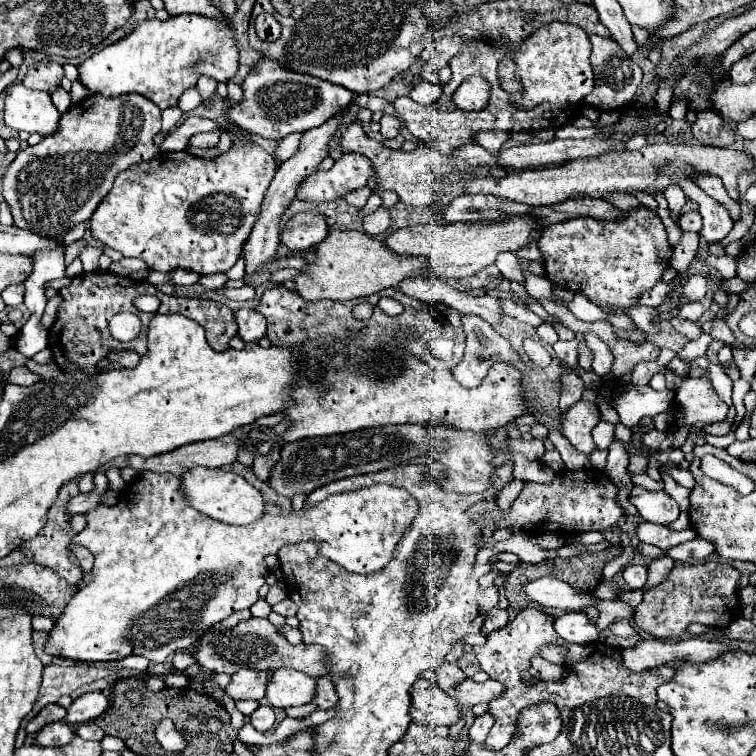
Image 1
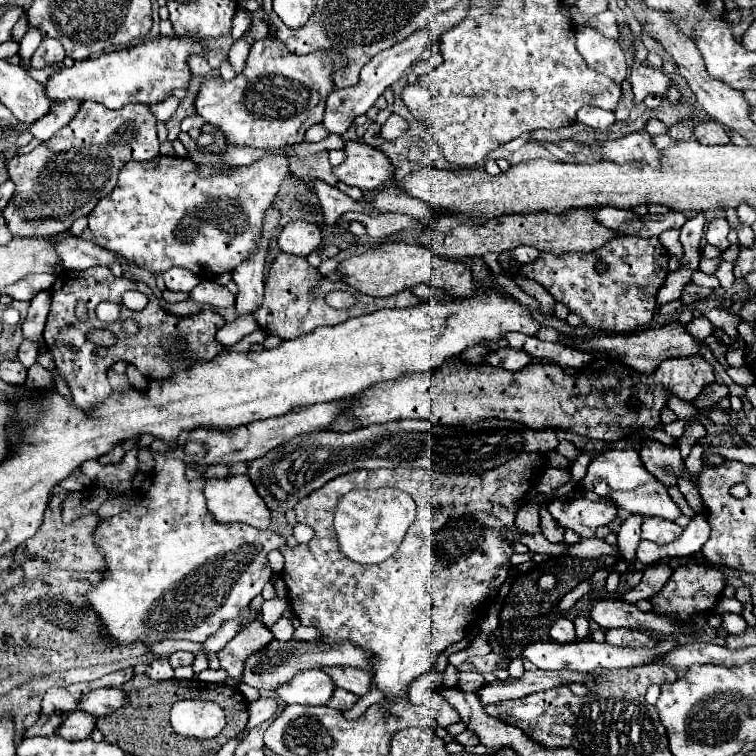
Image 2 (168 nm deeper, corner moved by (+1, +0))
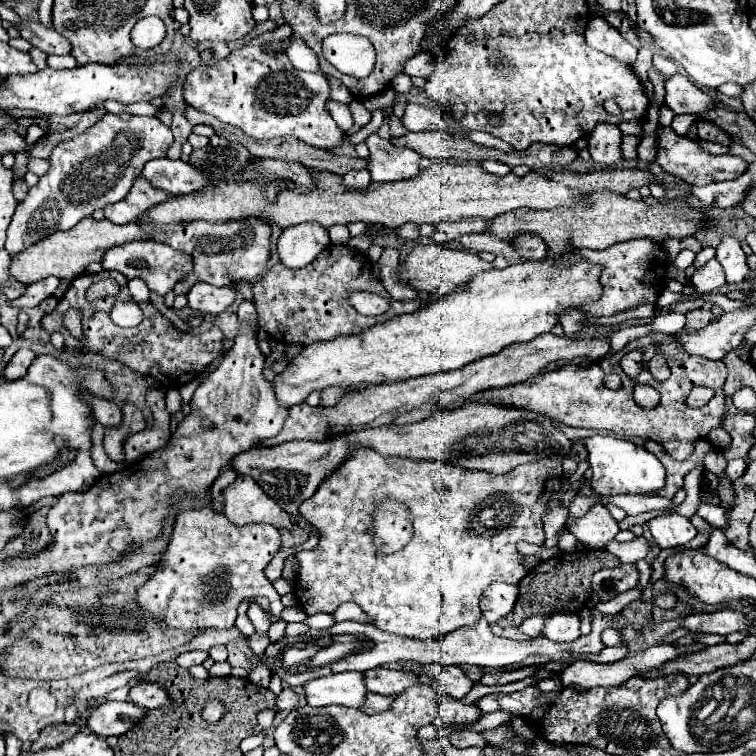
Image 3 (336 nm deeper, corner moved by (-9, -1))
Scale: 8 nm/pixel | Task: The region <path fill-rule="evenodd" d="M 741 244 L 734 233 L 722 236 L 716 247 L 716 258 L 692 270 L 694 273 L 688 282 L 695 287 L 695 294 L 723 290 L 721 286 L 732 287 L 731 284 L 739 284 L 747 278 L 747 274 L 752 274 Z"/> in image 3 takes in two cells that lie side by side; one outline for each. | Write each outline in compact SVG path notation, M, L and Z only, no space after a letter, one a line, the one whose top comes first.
M726 233L720 239L719 245L716 247L716 260L720 262L725 276L727 286L731 284L739 284L747 278L747 274L751 275L747 256L741 249L741 241L735 237L734 233Z
M712 258L705 266L692 271L694 273L688 282L695 287L695 294L723 290L721 286L727 288L724 270L716 258Z

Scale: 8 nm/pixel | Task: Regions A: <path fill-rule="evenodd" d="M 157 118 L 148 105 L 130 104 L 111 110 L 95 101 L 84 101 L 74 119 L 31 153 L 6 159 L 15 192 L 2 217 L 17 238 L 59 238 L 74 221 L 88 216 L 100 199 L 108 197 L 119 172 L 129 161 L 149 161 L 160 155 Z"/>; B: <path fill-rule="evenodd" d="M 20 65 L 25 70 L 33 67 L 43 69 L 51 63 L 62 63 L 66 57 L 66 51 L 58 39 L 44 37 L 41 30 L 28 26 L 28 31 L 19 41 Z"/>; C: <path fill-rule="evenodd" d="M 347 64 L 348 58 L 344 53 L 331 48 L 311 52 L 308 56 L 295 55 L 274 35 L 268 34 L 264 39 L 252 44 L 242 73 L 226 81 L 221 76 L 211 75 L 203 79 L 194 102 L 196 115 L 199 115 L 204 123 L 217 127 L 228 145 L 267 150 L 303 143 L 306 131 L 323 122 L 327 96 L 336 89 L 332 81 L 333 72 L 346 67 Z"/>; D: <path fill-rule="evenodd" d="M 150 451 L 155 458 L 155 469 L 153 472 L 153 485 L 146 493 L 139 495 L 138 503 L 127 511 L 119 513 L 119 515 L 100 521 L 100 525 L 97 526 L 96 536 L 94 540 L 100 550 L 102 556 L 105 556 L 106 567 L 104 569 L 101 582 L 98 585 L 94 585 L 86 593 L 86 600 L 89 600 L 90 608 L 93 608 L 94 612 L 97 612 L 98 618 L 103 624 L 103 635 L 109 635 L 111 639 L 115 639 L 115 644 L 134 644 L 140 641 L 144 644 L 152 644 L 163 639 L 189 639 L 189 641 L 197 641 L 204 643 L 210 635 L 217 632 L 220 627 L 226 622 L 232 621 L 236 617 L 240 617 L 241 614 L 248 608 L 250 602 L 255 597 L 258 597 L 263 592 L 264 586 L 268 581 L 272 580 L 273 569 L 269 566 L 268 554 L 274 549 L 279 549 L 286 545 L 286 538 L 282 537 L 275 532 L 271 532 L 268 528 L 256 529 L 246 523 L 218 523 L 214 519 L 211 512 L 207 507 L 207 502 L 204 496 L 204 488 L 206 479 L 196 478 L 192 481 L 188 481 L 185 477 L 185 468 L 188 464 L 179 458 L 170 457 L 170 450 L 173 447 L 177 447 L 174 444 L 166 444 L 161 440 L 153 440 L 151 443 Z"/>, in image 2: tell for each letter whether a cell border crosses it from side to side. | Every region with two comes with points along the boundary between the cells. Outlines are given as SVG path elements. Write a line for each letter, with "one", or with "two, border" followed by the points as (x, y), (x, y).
A: one
B: two, border (44, 37), (30, 56), (30, 65)
C: one
D: one

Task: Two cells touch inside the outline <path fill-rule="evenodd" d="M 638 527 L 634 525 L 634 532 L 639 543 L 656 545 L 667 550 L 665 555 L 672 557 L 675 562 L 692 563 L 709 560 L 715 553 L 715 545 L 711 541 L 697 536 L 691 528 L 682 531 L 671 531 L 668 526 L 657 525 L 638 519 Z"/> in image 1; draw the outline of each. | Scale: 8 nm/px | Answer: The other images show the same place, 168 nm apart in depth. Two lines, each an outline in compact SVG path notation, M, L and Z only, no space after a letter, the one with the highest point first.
M638 519L638 527L634 525L634 532L639 539L639 543L656 545L660 549L670 549L686 541L692 541L697 534L691 528L682 531L671 531L668 526L657 525Z
M696 536L692 541L686 541L667 549L665 555L672 557L675 562L692 563L709 560L714 553L715 545L711 544L711 541Z

